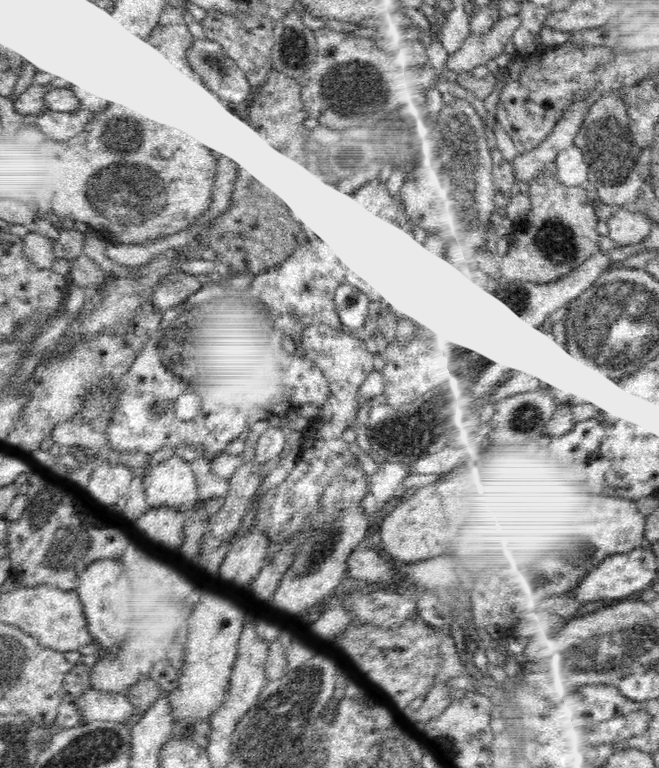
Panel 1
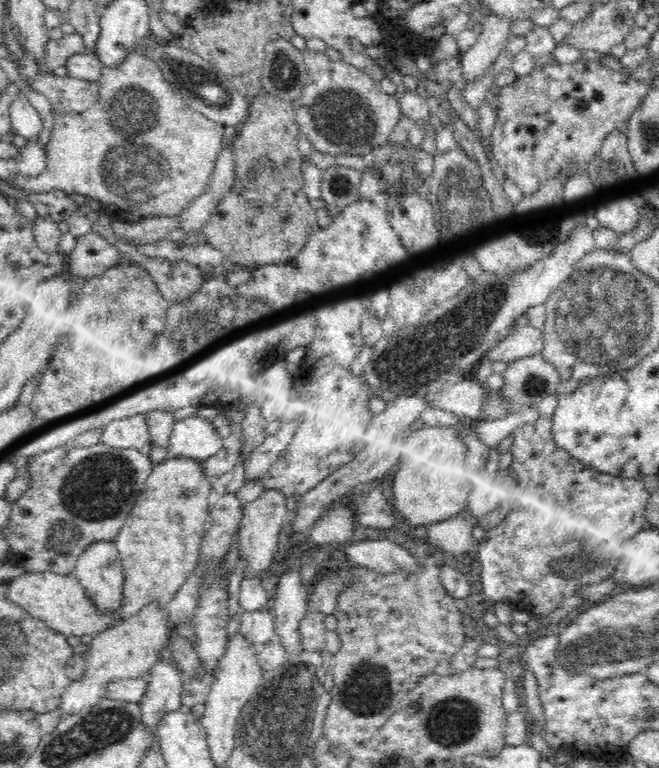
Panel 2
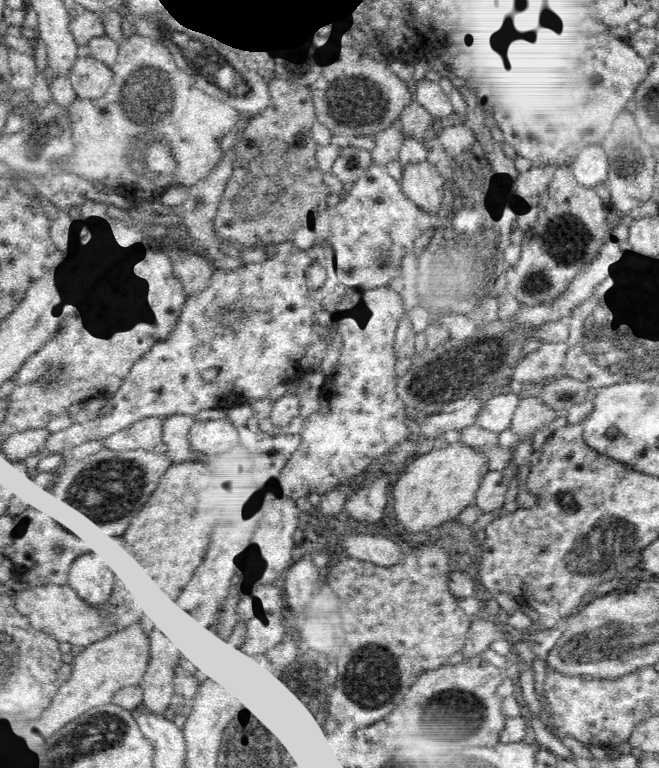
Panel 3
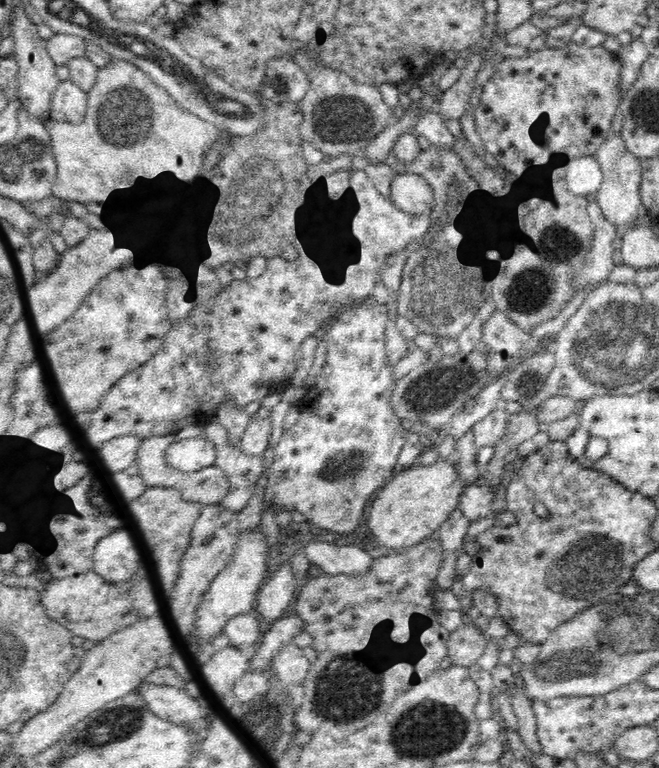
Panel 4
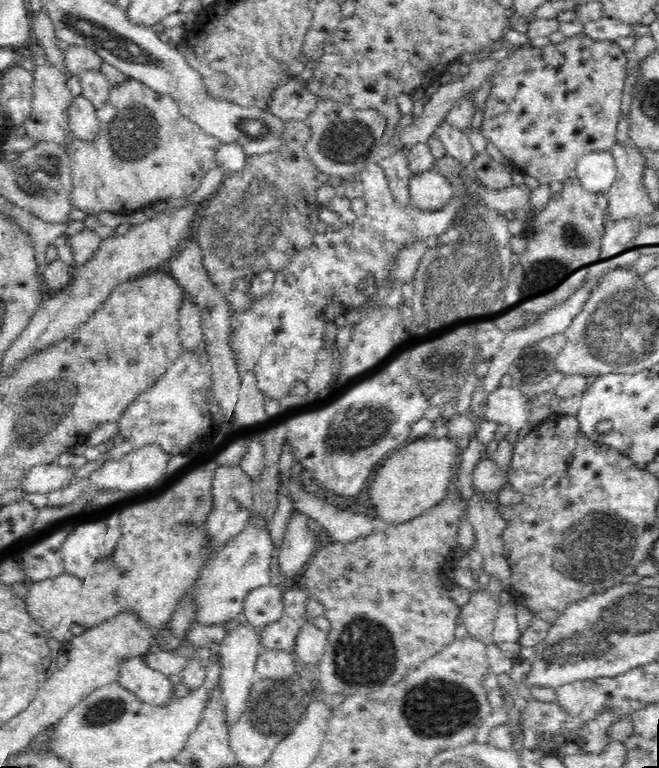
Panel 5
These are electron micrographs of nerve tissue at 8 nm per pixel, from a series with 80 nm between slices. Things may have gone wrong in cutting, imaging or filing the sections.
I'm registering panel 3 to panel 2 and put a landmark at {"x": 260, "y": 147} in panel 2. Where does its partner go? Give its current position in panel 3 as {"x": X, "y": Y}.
{"x": 270, "y": 126}

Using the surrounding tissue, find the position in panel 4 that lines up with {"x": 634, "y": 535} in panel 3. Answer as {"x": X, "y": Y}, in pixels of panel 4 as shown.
{"x": 614, "y": 553}

